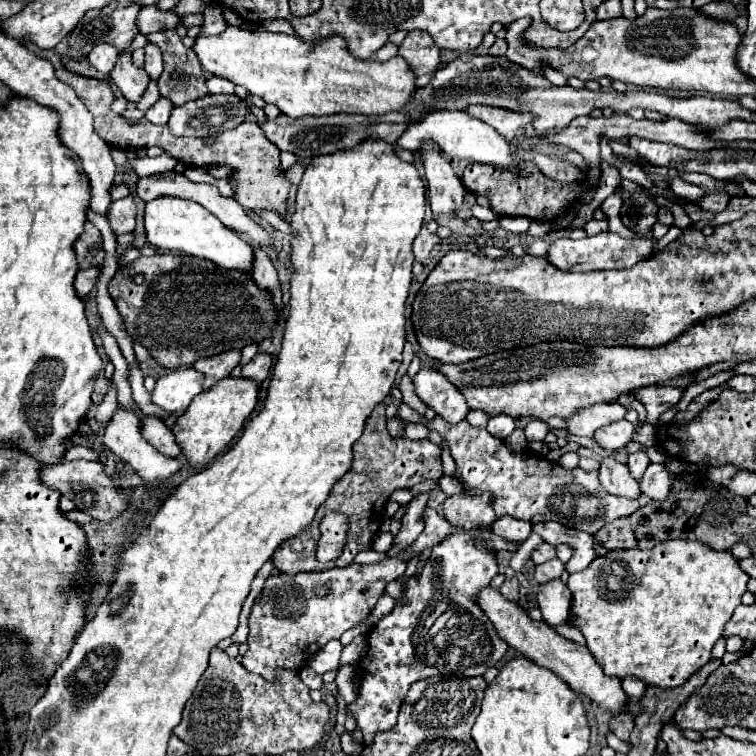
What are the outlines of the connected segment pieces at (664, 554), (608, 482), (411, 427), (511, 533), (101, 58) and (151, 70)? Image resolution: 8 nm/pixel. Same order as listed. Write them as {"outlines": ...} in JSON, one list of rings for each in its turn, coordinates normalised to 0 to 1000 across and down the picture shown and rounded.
{"outlines":[[[[881,713],[878,718],[870,718],[868,724],[852,729],[852,726],[815,726],[807,729],[802,734],[791,734],[770,758],[759,758],[751,766],[751,779],[757,782],[757,800],[762,808],[762,824],[767,824],[767,835],[775,843],[775,853],[783,861],[786,872],[791,874],[791,880],[799,885],[802,893],[810,896],[831,896],[839,893],[844,898],[849,898],[854,906],[857,903],[868,903],[870,909],[897,909],[899,903],[905,903],[905,898],[910,898],[910,893],[915,893],[915,888],[923,888],[931,877],[937,877],[939,864],[944,851],[955,843],[958,837],[958,827],[966,821],[971,806],[979,800],[979,790],[987,782],[987,771],[989,771],[989,761],[979,753],[976,739],[966,731],[966,729],[944,729],[942,724],[937,724],[934,718],[926,716],[907,716],[907,713]]],[[[812,602],[796,604],[796,615],[794,615],[794,628],[791,631],[794,631],[796,644],[802,649],[807,649],[810,655],[823,655],[823,657],[836,657],[836,660],[847,657],[847,644],[833,631],[831,615],[820,612]]],[[[532,560],[532,578],[545,581],[545,583],[558,583],[566,581],[566,565],[561,560]]],[[[667,684],[667,687],[656,687],[651,692],[651,702],[659,708],[659,710],[667,710],[672,713],[675,718],[693,718],[704,702],[704,692],[698,689],[685,689],[685,687],[677,687],[677,684]]],[[[130,57],[122,62],[122,86],[140,99],[148,94],[153,75],[156,75],[156,65],[148,62],[146,57],[135,57],[135,60]]],[[[196,57],[190,62],[190,67],[193,67],[193,86],[190,86],[190,91],[198,99],[198,104],[209,104],[212,97],[214,97],[214,73],[212,73],[212,65],[206,60]]]]}

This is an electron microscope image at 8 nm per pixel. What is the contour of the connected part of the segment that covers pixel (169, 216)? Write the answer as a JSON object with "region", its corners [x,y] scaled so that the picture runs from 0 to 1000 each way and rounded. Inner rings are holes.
{"region":[[[212,261],[193,269],[193,284],[190,284],[190,300],[196,319],[204,327],[220,329],[220,332],[243,332],[257,340],[275,343],[286,348],[294,356],[310,356],[320,358],[323,364],[333,361],[336,351],[336,329],[323,321],[312,306],[296,300],[278,279],[270,279],[262,269],[233,263],[233,261]]]}

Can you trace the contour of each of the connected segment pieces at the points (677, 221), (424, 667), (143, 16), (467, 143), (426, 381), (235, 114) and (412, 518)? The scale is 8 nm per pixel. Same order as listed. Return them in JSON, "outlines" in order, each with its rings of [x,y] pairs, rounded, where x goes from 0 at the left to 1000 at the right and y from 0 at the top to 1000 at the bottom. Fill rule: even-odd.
{"outlines":[[[[889,271],[889,284],[892,284],[892,300],[905,303],[905,300],[910,300],[910,295],[915,295],[899,271]]],[[[598,708],[598,713],[587,713],[587,718],[579,718],[579,721],[571,726],[571,731],[569,731],[569,737],[563,739],[563,745],[561,745],[556,761],[545,761],[545,763],[534,766],[534,769],[529,766],[529,771],[532,771],[532,776],[534,776],[534,779],[532,779],[532,790],[524,792],[521,806],[519,806],[513,813],[508,813],[508,816],[484,837],[487,861],[484,861],[481,872],[479,872],[476,880],[474,880],[476,888],[479,888],[479,893],[476,893],[476,906],[474,906],[474,919],[471,919],[471,925],[460,933],[460,946],[471,951],[471,962],[474,962],[474,964],[479,967],[479,972],[481,972],[481,985],[489,985],[497,970],[516,967],[516,964],[524,959],[529,933],[532,933],[532,927],[534,927],[540,911],[545,909],[545,903],[550,903],[550,901],[556,901],[556,898],[566,898],[566,896],[582,896],[582,898],[587,898],[587,896],[606,896],[606,893],[614,893],[614,896],[640,893],[643,885],[656,882],[659,874],[669,866],[672,853],[659,843],[656,829],[651,827],[651,821],[646,819],[646,813],[640,813],[640,808],[635,806],[635,800],[632,800],[632,795],[630,795],[630,787],[632,787],[640,776],[648,776],[648,769],[651,769],[656,761],[659,761],[659,747],[656,747],[656,739],[653,739],[648,731],[640,731],[640,729],[630,726],[627,718],[624,718],[624,713],[619,713],[619,708]]],[[[196,7],[190,9],[190,15],[185,15],[183,20],[183,36],[185,44],[204,44],[212,38],[228,38],[233,41],[238,33],[238,22],[230,15],[214,15],[206,7]]],[[[593,144],[566,147],[556,160],[540,163],[537,173],[526,184],[526,194],[542,197],[542,200],[553,200],[556,192],[561,192],[561,189],[579,192],[585,205],[593,210],[614,210],[614,213],[622,210],[624,216],[635,216],[635,218],[685,224],[672,187],[661,176],[656,176],[653,168],[643,165],[640,160],[635,160],[630,155],[622,155],[614,147],[593,147]]],[[[558,485],[545,504],[553,525],[563,536],[569,536],[577,544],[577,549],[593,554],[595,560],[616,554],[622,544],[616,528],[614,522],[608,522],[603,512],[598,512],[598,507],[593,507],[593,499],[587,493],[582,493],[579,488]]],[[[270,126],[259,134],[230,142],[222,168],[233,181],[272,181],[275,176],[317,165],[331,147],[331,136],[307,126]]],[[[553,652],[553,655],[548,655],[548,660],[542,665],[534,668],[534,681],[529,687],[532,700],[524,708],[519,726],[513,729],[516,737],[534,729],[558,705],[558,700],[561,700],[561,684],[558,681],[561,681],[563,665],[566,665],[566,652]]]]}

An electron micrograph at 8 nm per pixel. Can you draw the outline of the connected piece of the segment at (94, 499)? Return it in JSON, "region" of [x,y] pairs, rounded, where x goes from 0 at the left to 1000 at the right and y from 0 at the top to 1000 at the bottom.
{"region":[[[79,607],[77,612],[61,612],[61,615],[53,618],[53,639],[58,644],[77,647],[82,655],[93,657],[101,665],[101,671],[111,668],[111,676],[116,681],[132,687],[132,689],[143,689],[148,684],[159,681],[167,673],[167,665],[169,665],[169,660],[151,647],[146,631],[138,626],[135,612],[130,612],[130,610],[114,610],[114,607],[87,610],[87,607]]]}

